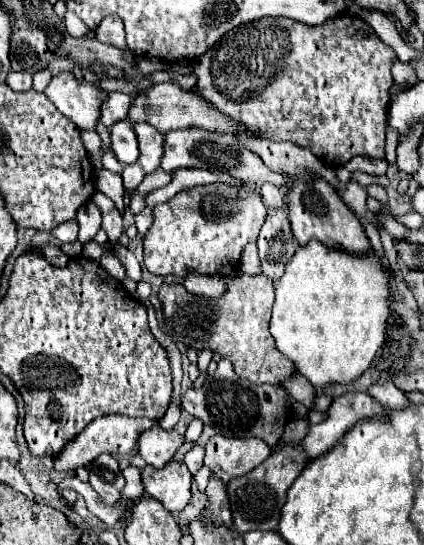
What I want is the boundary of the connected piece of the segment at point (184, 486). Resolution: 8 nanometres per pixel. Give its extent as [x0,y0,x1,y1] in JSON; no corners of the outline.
[141,458,193,514]

